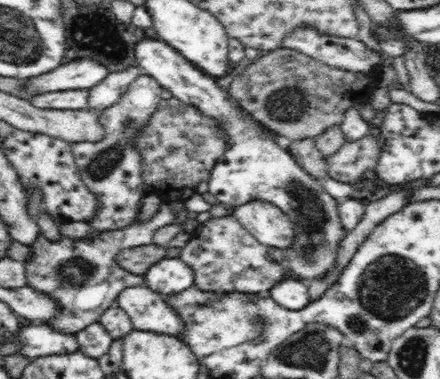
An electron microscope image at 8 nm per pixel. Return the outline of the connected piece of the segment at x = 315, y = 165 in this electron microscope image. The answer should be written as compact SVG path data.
M313 138L292 140L288 150L309 175L318 180L327 177L327 160L318 150Z

